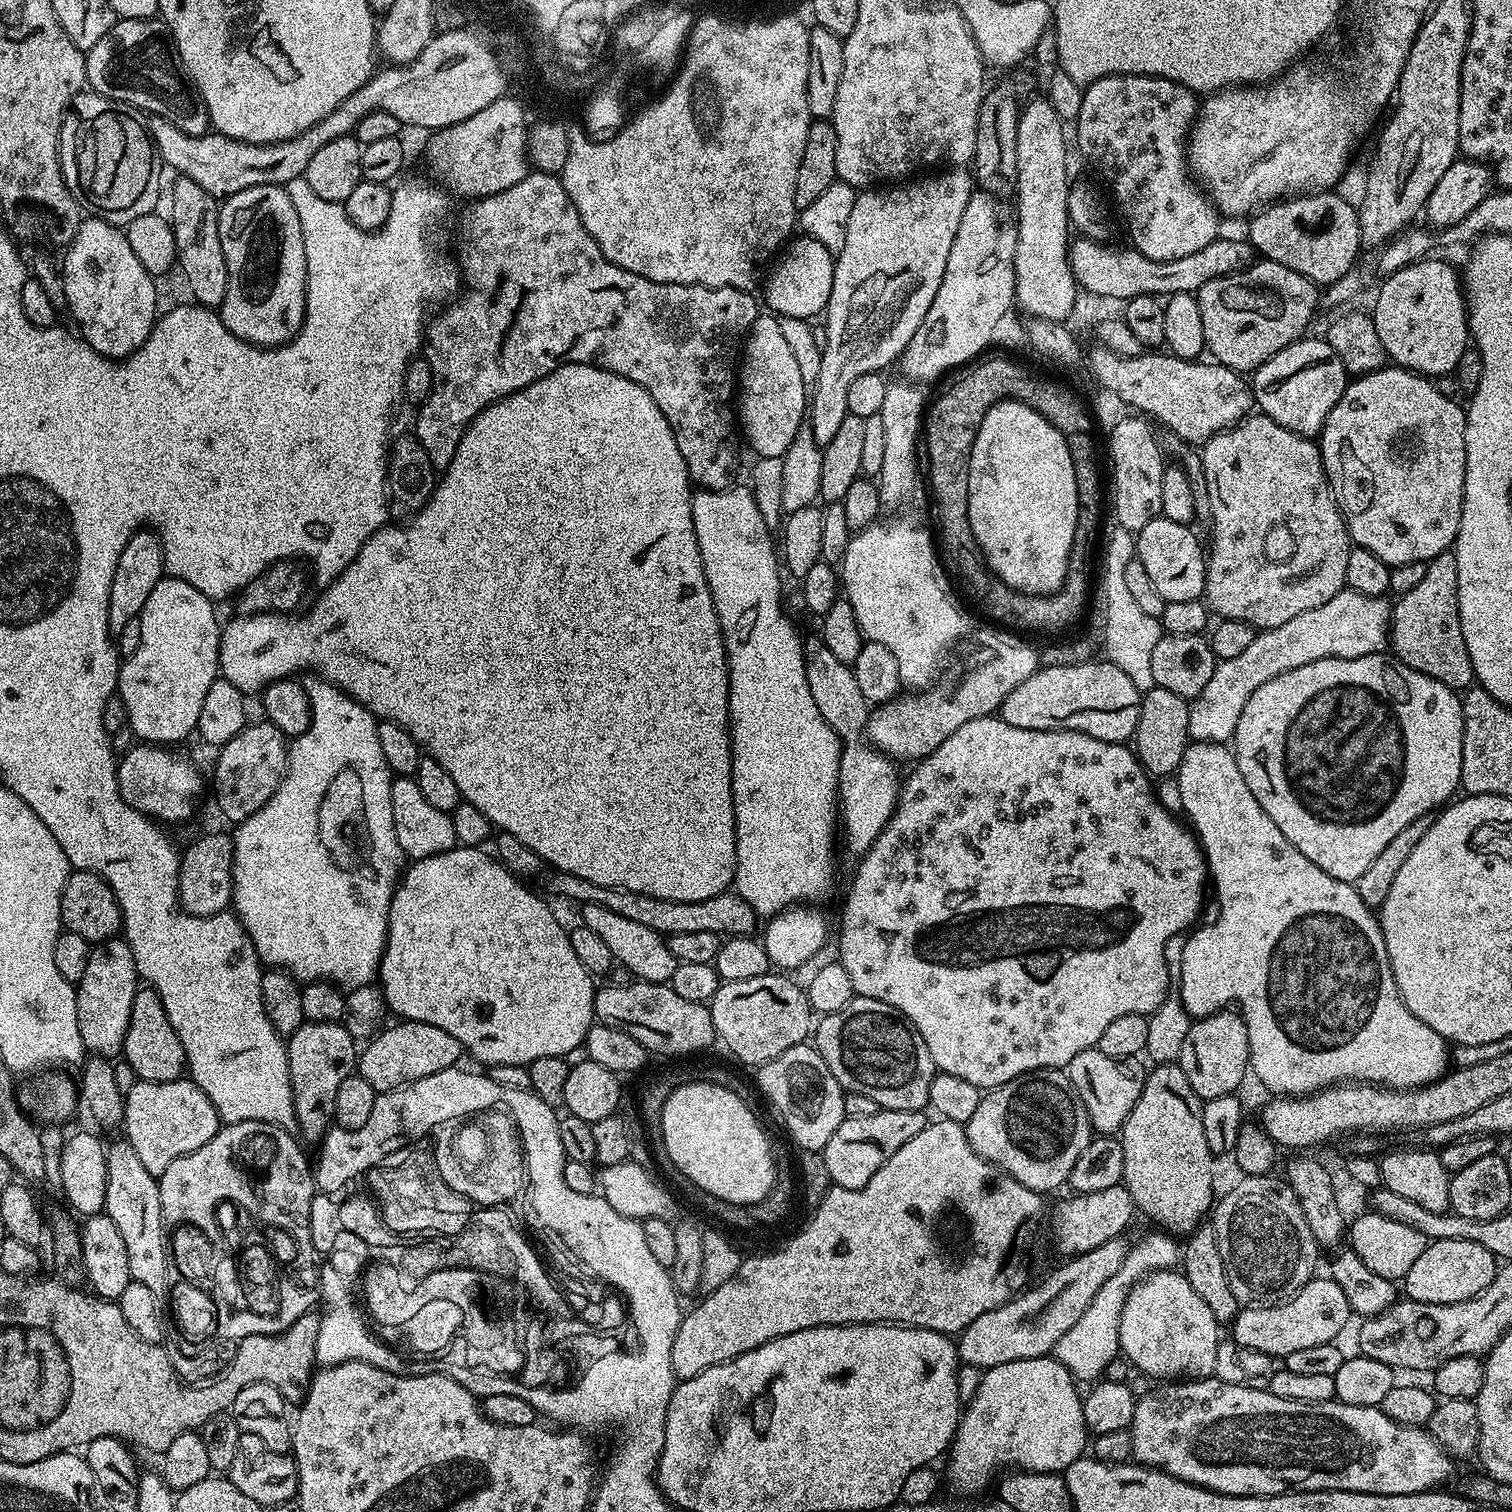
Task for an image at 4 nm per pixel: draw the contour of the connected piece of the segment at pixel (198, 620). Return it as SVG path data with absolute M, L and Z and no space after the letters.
M168 574L154 586L146 606L140 611L142 622L142 642L138 650L127 657L120 666L118 695L128 715L127 727L140 742L151 745L176 746L179 740L196 732L198 714L202 714L202 701L206 690L218 678L220 670L220 633L222 620L216 617L217 605L206 594L194 590L190 582L182 582L178 577Z

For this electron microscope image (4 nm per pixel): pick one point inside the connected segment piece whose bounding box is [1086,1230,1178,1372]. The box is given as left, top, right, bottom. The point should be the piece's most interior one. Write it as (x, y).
(1157, 1252)

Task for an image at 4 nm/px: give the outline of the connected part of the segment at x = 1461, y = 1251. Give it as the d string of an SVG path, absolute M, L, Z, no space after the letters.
M1433 1240L1404 1275L1402 1292L1407 1299L1426 1304L1466 1302L1479 1296L1486 1286L1490 1286L1490 1282L1494 1282L1497 1267L1497 1256L1490 1254L1486 1246L1478 1246L1478 1242Z

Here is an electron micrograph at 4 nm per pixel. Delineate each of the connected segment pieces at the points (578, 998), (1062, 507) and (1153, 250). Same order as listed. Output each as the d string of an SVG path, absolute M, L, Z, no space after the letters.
M457 846L430 858L411 861L404 869L388 907L388 935L384 940L384 956L381 958L378 975L378 987L384 993L387 1011L391 1015L393 1012L400 1020L426 1022L430 1026L438 1026L438 1030L446 1030L446 1034L458 1038L469 1057L472 1055L478 1063L485 1066L526 1066L534 1062L534 1058L567 1057L574 1046L583 1044L596 1015L594 998L598 991L597 985L592 985L595 984L594 977L574 955L574 946L570 946L568 937L569 929L560 925L559 918L527 886L527 883L508 872L495 855L487 856L480 848Z
M1000 400L980 423L970 454L968 475L968 517L970 530L984 563L1006 586L1025 594L1051 594L1064 584L1068 573L1068 559L1072 557L1072 543L1080 513L1078 482L1074 462L1068 449L1069 437L1059 432L1022 401Z
M1117 74L1098 78L1084 88L1082 110L1078 110L1074 121L1075 147L1076 144L1080 147L1081 154L1100 171L1101 178L1108 183L1116 199L1116 208L1124 219L1124 228L1132 239L1131 247L1154 262L1170 262L1171 259L1197 253L1208 243L1214 242L1222 232L1220 213L1194 183L1188 166L1186 145L1197 111L1197 93L1178 82L1161 76Z

